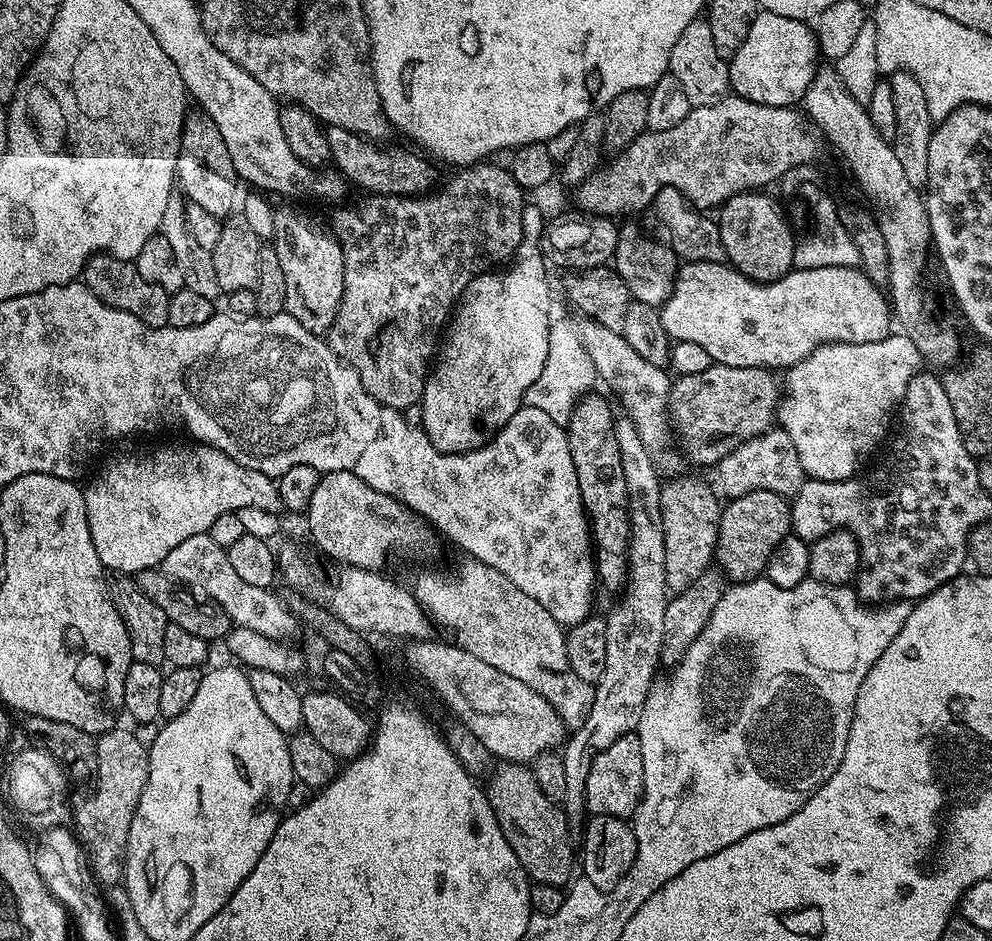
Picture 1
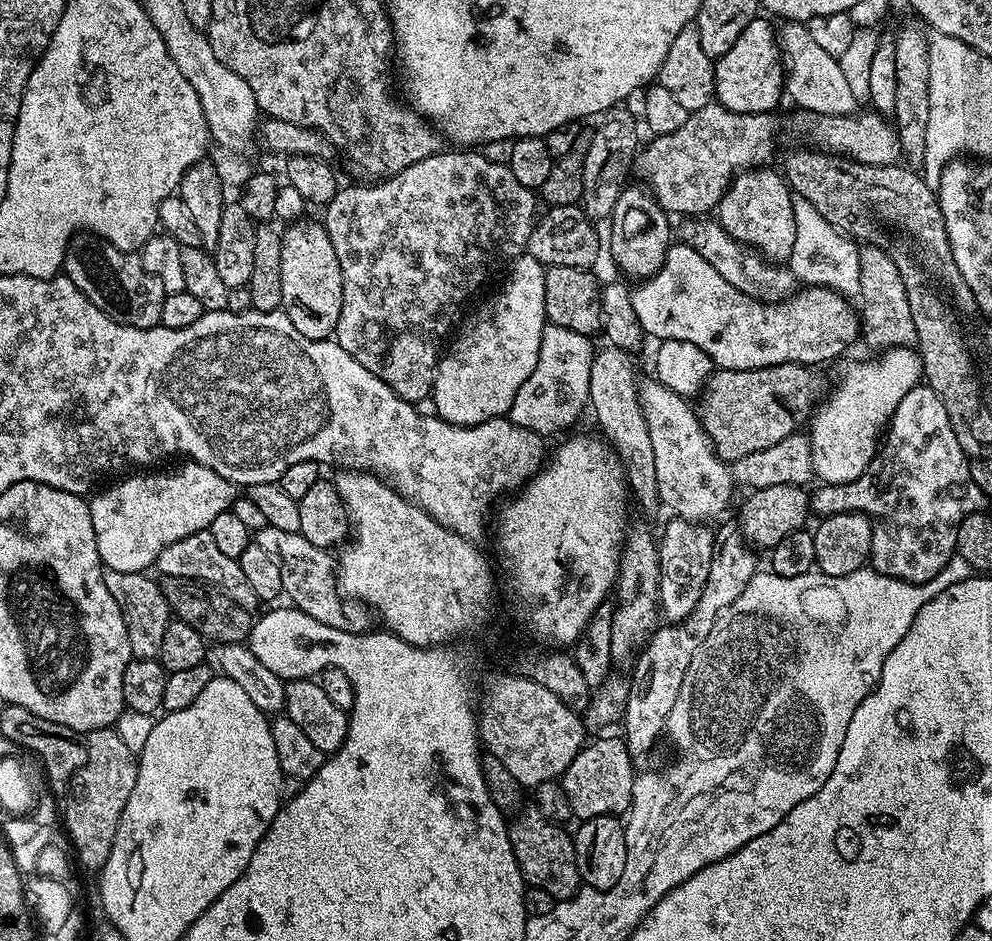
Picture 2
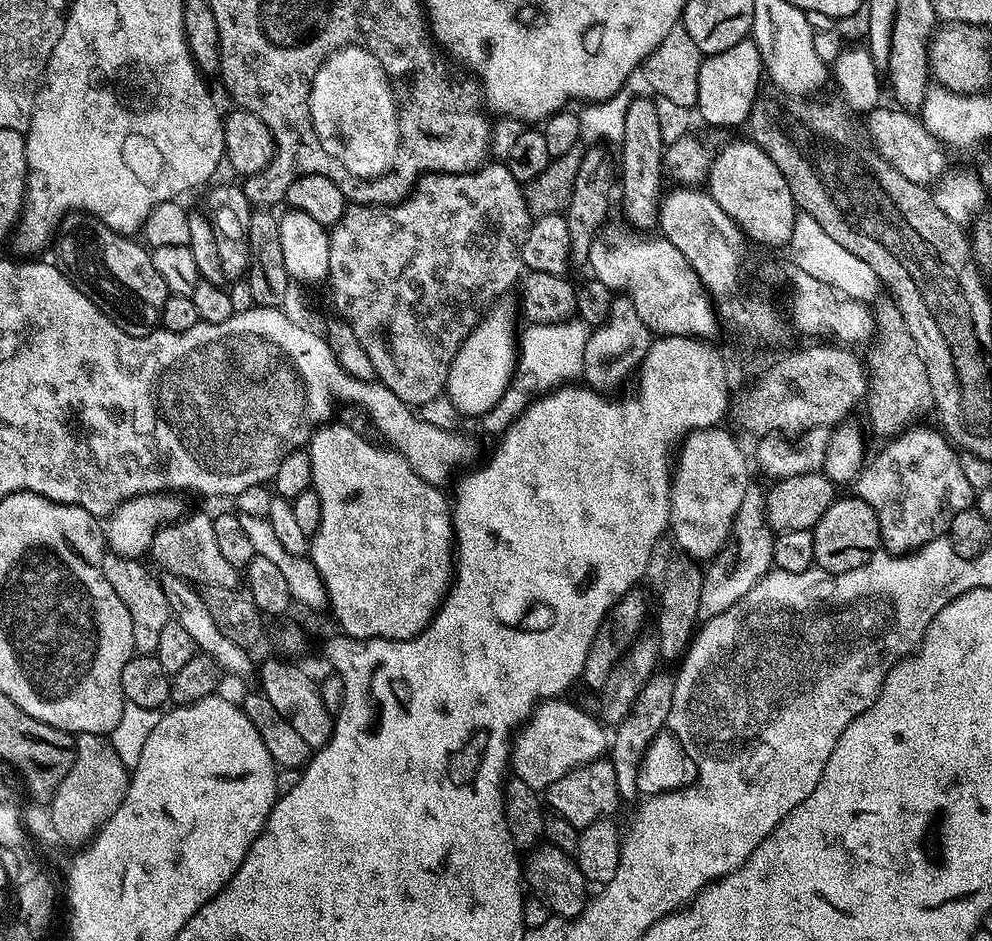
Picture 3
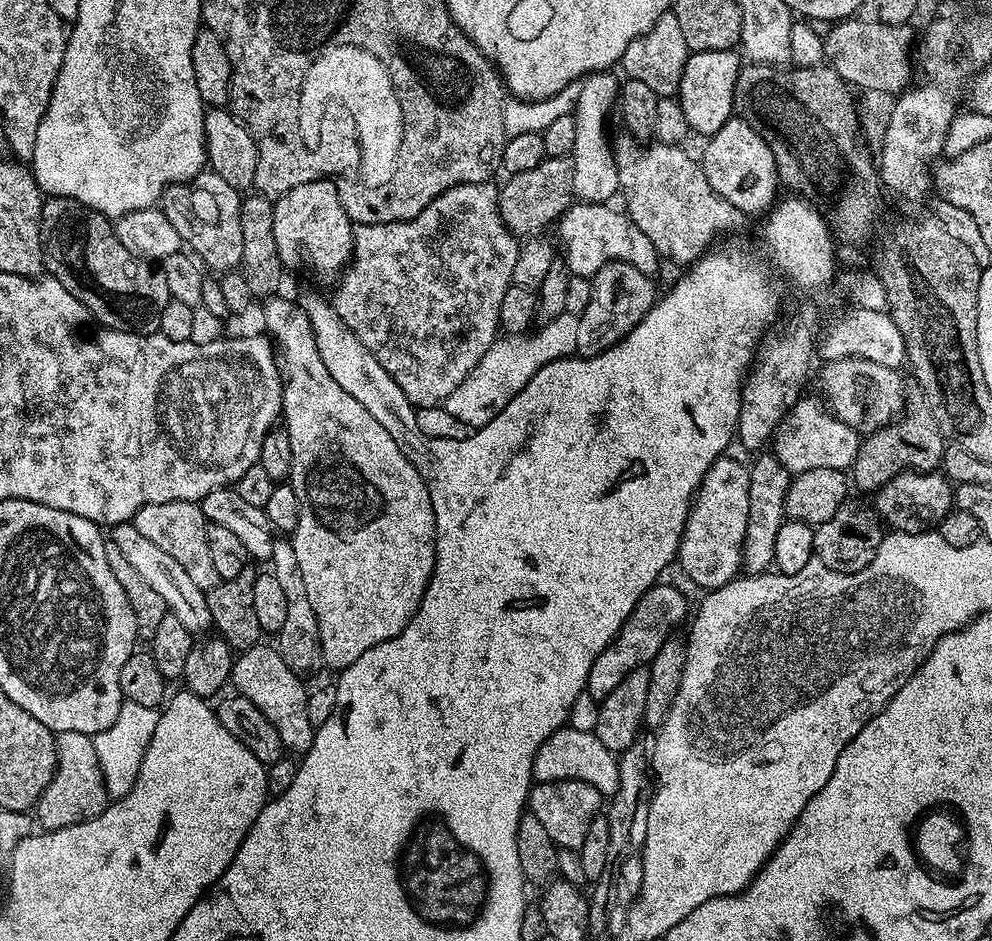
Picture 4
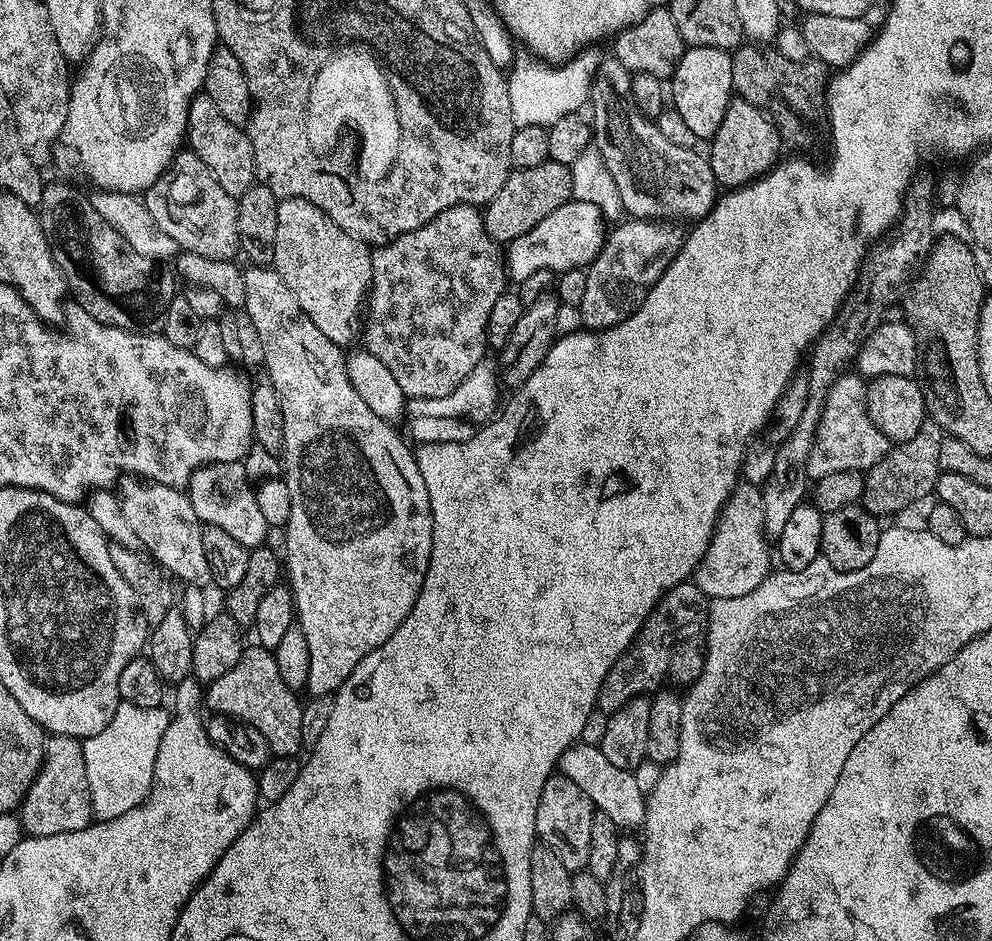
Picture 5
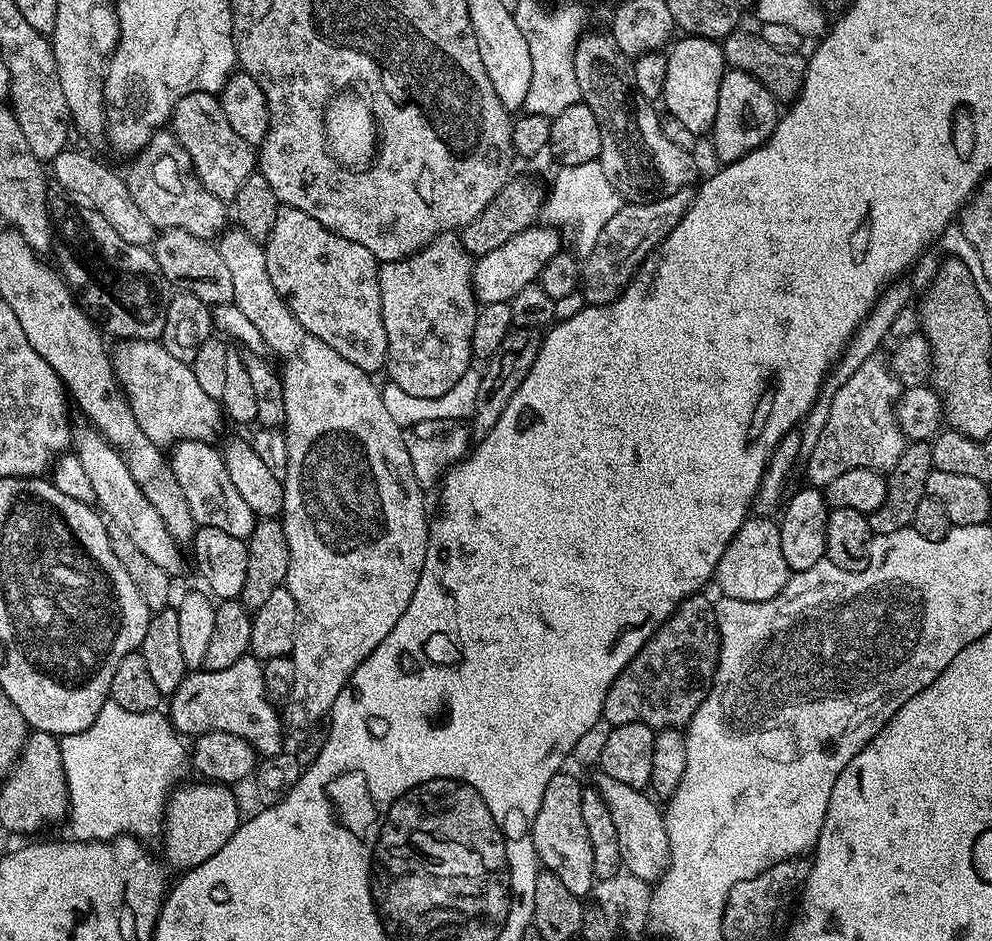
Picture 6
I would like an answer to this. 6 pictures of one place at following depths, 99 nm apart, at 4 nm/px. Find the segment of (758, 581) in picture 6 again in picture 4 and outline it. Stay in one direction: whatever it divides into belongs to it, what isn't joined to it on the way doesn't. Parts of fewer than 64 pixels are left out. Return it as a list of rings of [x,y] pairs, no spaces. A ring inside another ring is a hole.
[[[719,456],[702,478],[680,539],[678,568],[680,564],[700,590],[726,586],[742,572],[746,522],[750,522],[750,474],[747,463],[739,464],[730,457]]]

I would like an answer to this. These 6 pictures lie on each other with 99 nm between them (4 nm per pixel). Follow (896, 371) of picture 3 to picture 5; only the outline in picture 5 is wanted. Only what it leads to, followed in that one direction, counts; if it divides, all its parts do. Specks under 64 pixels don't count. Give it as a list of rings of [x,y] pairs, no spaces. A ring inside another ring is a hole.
[[[931,418],[910,438],[910,442],[895,445],[878,463],[867,469],[864,478],[863,508],[872,516],[885,518],[895,512],[904,512],[911,504],[931,497],[936,491],[936,483],[942,471],[938,462],[942,442],[946,433]]]

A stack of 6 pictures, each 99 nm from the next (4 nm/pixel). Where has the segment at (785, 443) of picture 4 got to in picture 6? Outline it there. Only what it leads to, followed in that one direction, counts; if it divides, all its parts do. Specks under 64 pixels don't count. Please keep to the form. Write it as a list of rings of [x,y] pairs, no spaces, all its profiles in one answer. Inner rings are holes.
[[[880,358],[870,359],[862,366],[858,366],[858,370],[850,374],[846,386],[842,386],[838,394],[834,394],[834,402],[830,406],[830,418],[826,418],[826,426],[822,426],[818,446],[814,446],[814,450],[807,453],[807,483],[823,490],[830,482],[834,482],[834,478],[846,474],[846,470],[872,468],[881,474],[891,470],[898,462],[898,458],[902,458],[906,447],[906,441],[896,417],[896,404],[900,401],[901,391],[902,385],[897,375],[885,361],[883,364]]]

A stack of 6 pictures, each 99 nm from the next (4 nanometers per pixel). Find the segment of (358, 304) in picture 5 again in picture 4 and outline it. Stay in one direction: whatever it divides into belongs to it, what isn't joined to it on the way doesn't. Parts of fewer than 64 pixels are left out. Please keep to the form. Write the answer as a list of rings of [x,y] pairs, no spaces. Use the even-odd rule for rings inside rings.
[[[315,180],[302,182],[302,186],[294,186],[294,190],[286,190],[286,194],[275,200],[274,210],[274,242],[278,242],[278,254],[282,258],[285,269],[292,270],[303,258],[313,268],[312,276],[320,284],[335,285],[352,259],[352,229],[354,222],[344,209],[344,202],[336,184],[332,180]]]

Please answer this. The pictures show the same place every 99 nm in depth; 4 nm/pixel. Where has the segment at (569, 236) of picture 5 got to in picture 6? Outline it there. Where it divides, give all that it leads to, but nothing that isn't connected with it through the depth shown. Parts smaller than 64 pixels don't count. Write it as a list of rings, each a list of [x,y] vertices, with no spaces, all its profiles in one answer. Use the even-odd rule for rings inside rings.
[[[533,226],[514,234],[503,246],[490,250],[490,254],[479,257],[472,266],[472,289],[480,304],[490,302],[509,303],[522,290],[522,286],[537,283],[540,272],[562,250],[561,233],[551,226]]]

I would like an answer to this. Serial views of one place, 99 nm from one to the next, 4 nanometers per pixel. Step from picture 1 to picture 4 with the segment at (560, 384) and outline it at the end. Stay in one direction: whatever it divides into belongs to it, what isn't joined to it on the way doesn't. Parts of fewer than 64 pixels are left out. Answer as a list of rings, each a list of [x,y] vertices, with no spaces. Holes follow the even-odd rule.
[[[564,311],[558,317],[543,323],[535,332],[517,336],[500,336],[486,350],[475,368],[470,371],[456,390],[448,395],[444,407],[452,416],[462,420],[466,427],[475,430],[492,421],[508,405],[522,387],[530,382],[544,365],[576,352],[579,317]]]

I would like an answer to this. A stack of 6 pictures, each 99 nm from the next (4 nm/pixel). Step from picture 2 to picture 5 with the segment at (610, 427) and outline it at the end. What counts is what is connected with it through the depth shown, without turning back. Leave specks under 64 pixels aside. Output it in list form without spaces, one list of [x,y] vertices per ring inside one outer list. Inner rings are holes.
[[[628,218],[605,235],[602,250],[586,269],[586,290],[579,304],[585,329],[613,328],[641,304],[684,242],[685,229],[675,226],[680,227],[668,220]]]

